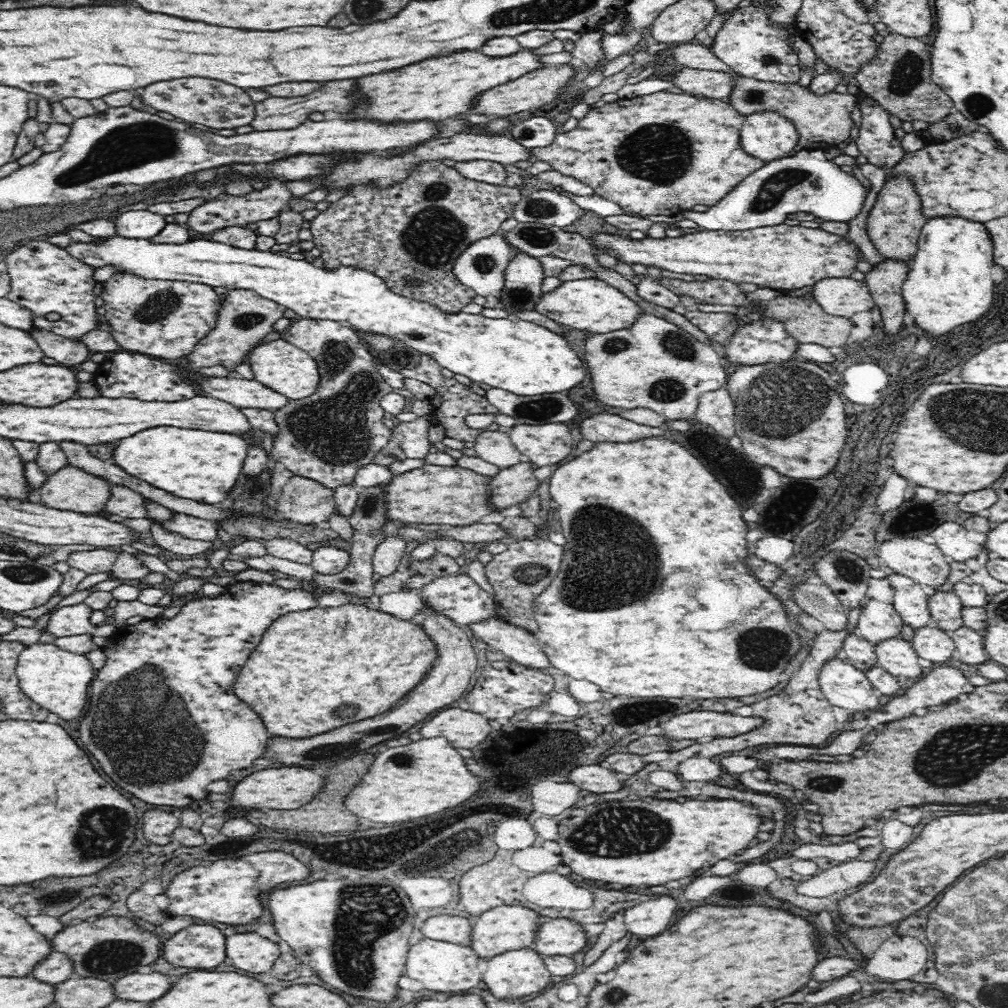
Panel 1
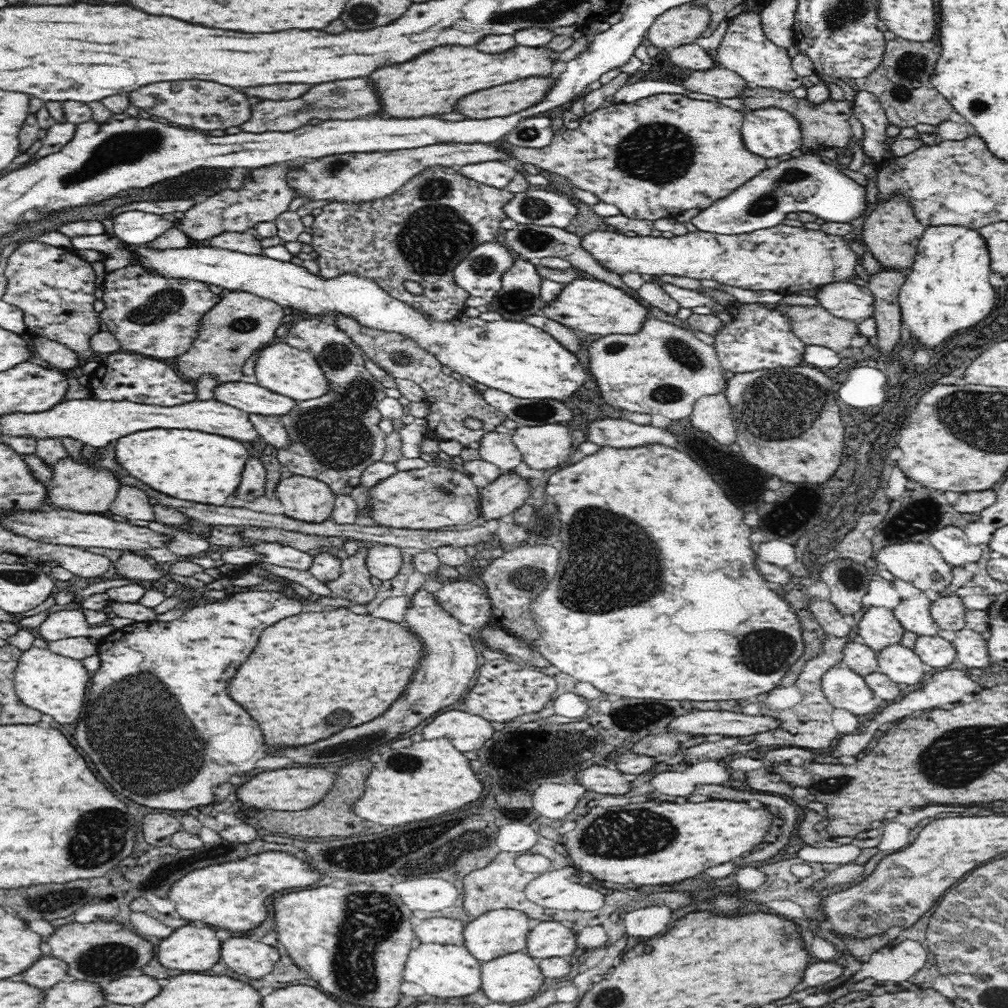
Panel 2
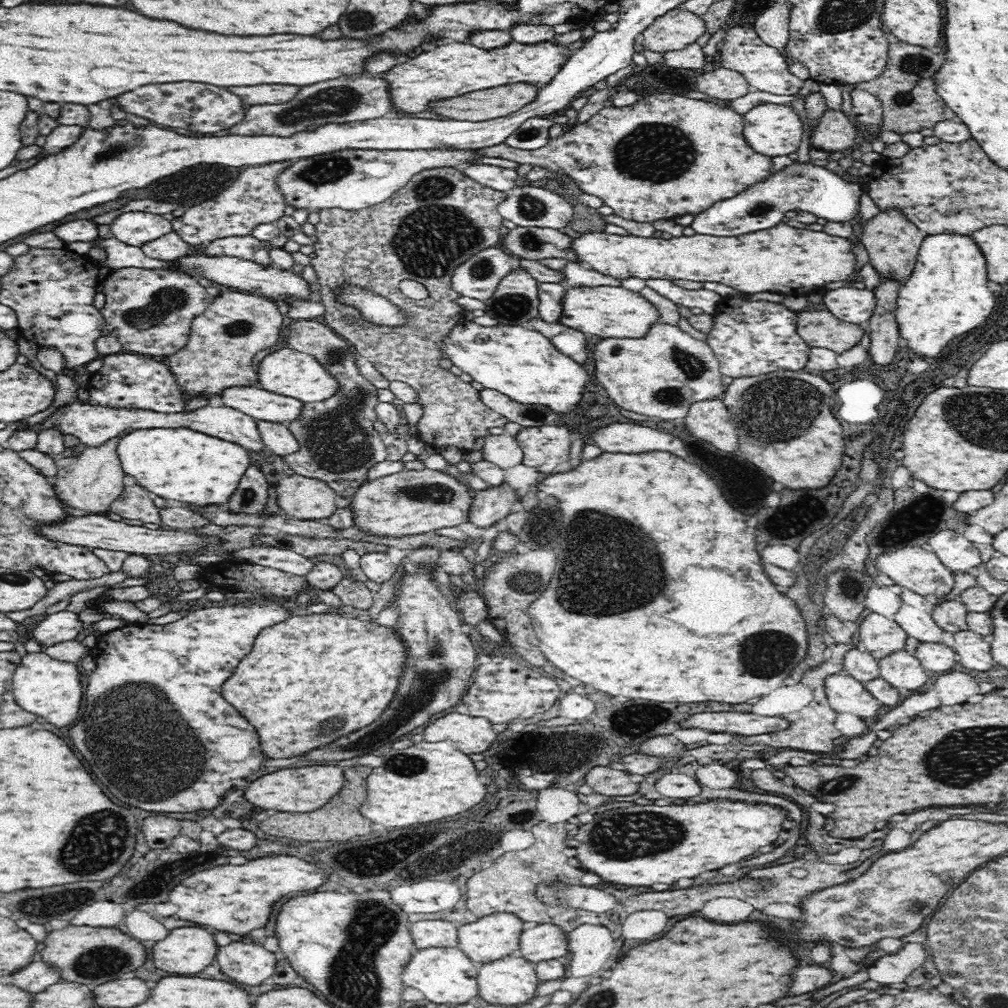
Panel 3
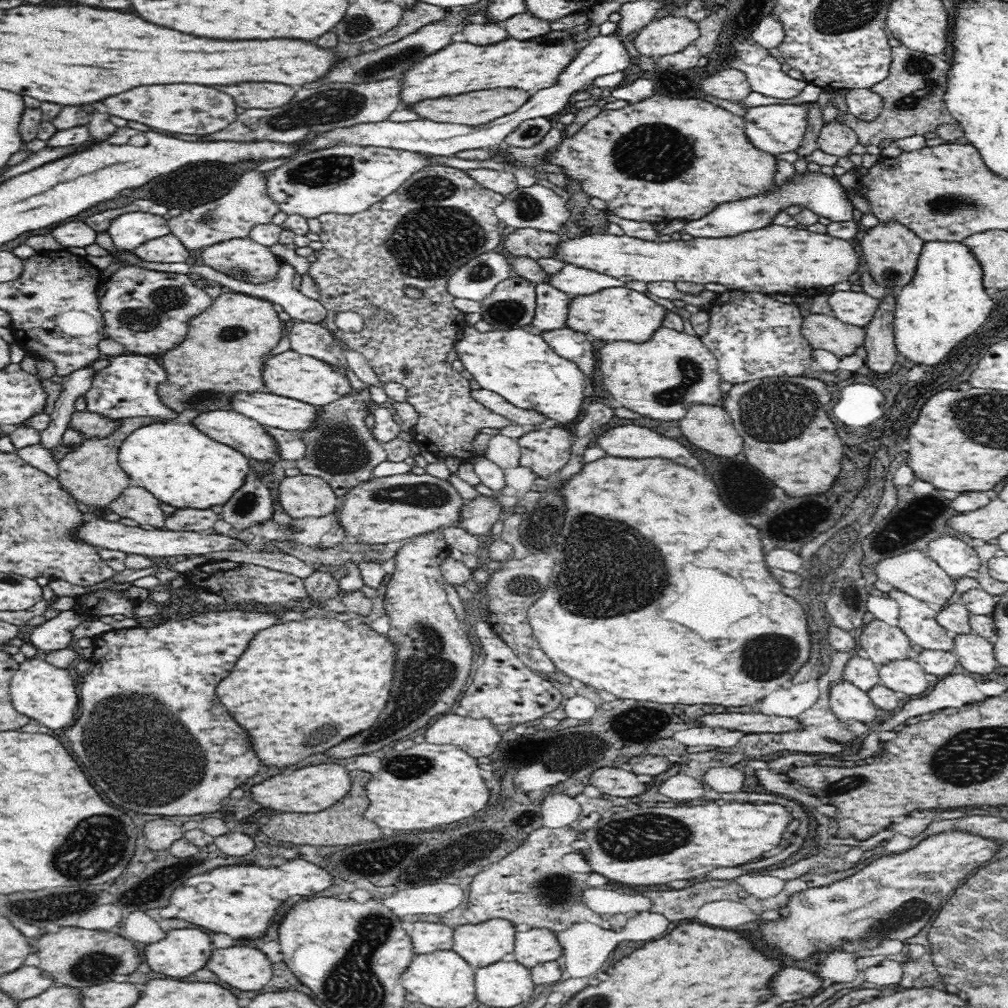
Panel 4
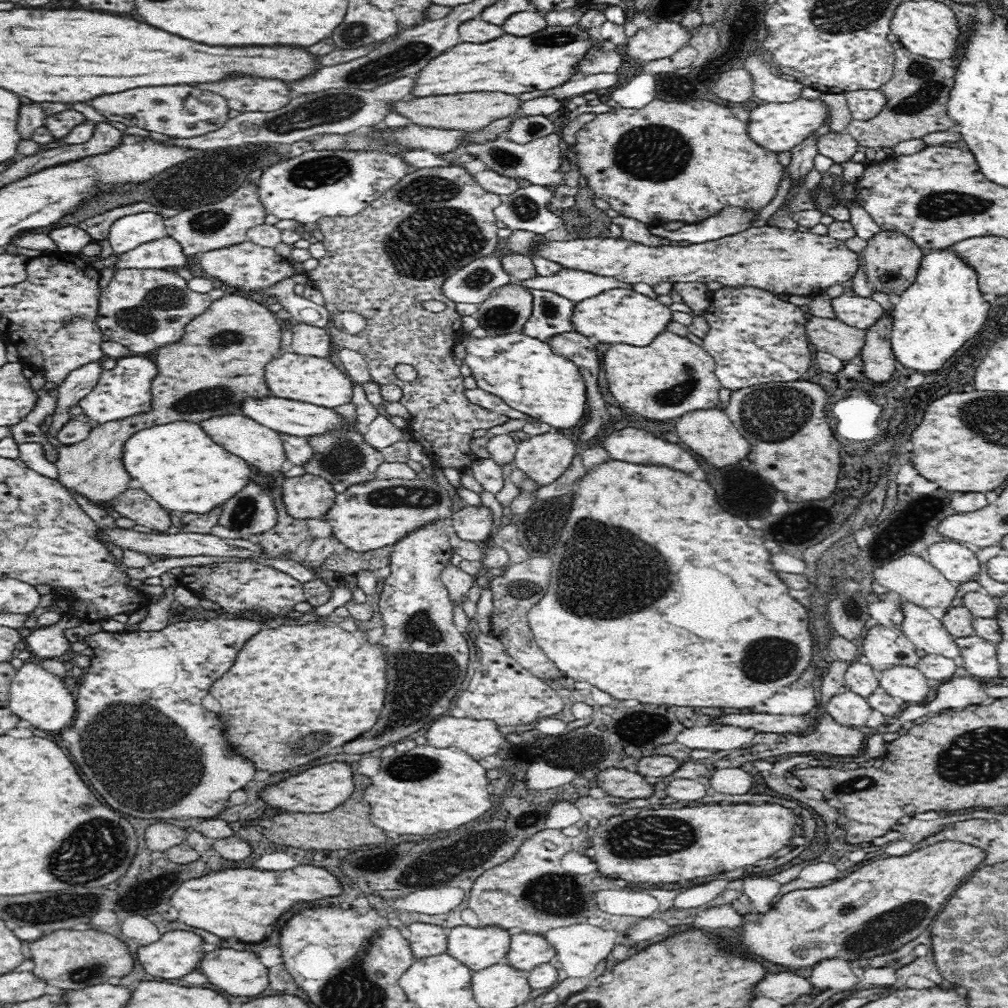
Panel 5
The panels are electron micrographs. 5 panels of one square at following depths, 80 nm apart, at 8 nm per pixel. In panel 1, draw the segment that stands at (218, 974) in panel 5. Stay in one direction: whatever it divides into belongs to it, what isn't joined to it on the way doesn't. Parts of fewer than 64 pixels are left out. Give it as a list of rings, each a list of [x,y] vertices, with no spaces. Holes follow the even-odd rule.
[[[244,932],[226,937],[226,956],[236,968],[262,974],[270,971],[281,952],[278,943],[263,938],[257,932]]]

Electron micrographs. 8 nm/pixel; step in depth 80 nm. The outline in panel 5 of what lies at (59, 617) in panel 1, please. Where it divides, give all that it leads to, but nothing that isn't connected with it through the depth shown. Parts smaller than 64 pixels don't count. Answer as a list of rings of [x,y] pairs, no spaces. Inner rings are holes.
[[[63,614],[62,618],[53,625],[35,629],[25,638],[26,648],[36,657],[44,659],[63,659],[71,648],[71,643],[64,637],[64,630],[80,625],[78,617]]]

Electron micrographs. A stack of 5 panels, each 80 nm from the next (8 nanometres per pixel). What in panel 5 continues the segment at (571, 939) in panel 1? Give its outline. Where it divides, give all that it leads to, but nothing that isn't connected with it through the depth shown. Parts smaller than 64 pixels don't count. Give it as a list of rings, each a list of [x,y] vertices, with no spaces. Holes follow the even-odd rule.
[[[537,932],[514,934],[511,936],[510,946],[507,954],[509,965],[527,973],[535,966],[549,963],[557,956],[556,947]]]

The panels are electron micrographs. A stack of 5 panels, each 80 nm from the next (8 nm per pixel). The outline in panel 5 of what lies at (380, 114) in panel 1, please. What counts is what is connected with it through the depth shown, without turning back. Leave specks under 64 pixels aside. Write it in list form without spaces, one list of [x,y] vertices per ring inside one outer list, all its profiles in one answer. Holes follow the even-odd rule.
[[[549,26],[531,37],[518,38],[504,34],[484,44],[461,42],[457,46],[430,59],[430,62],[413,75],[411,97],[505,91],[506,94],[550,90],[572,80],[573,68],[594,46],[587,30],[573,26]]]

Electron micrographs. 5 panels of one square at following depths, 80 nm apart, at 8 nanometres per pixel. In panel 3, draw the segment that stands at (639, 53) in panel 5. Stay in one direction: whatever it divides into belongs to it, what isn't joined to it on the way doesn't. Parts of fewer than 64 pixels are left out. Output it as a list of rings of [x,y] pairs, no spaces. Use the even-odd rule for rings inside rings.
[[[670,10],[642,32],[642,46],[652,52],[683,50],[684,47],[696,43],[706,32],[703,17],[695,16],[688,10]]]

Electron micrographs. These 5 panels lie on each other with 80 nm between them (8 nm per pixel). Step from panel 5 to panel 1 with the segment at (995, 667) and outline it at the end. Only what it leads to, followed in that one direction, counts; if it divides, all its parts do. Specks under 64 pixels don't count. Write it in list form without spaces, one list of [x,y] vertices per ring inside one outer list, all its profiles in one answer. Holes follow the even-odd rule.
[[[960,626],[950,632],[950,638],[955,642],[955,658],[964,664],[982,664],[989,660],[984,652],[983,634],[977,630]]]

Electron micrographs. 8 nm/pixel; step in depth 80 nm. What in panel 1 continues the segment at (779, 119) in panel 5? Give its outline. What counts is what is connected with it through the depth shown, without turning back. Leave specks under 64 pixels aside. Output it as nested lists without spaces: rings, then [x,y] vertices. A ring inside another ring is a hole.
[[[776,113],[745,116],[740,132],[744,152],[765,163],[786,157],[788,152],[796,148],[798,140],[799,134],[794,123]]]

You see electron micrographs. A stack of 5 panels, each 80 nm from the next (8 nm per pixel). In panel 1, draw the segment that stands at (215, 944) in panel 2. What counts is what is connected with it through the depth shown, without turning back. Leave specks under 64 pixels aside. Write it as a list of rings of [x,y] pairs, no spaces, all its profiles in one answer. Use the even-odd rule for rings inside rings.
[[[194,924],[180,930],[164,943],[162,954],[174,967],[214,969],[224,962],[226,937],[208,924]]]

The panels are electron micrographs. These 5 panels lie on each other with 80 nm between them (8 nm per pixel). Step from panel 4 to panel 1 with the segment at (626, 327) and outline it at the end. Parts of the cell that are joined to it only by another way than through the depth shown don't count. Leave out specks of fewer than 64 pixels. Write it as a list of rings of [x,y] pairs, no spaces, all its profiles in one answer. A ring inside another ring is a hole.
[[[597,277],[562,282],[554,291],[540,295],[534,310],[565,328],[587,330],[593,334],[606,334],[630,327],[638,314],[643,312],[637,302],[628,298],[617,287],[610,286],[608,282]]]

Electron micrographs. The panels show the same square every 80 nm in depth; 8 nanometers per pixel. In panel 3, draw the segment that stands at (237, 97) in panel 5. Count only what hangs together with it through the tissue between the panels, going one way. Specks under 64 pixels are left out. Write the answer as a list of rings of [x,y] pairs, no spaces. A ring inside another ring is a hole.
[[[261,84],[260,86],[233,86],[225,87],[240,95],[242,103],[249,106],[255,105],[280,105],[292,101],[300,90],[298,86],[274,86],[274,84]]]

